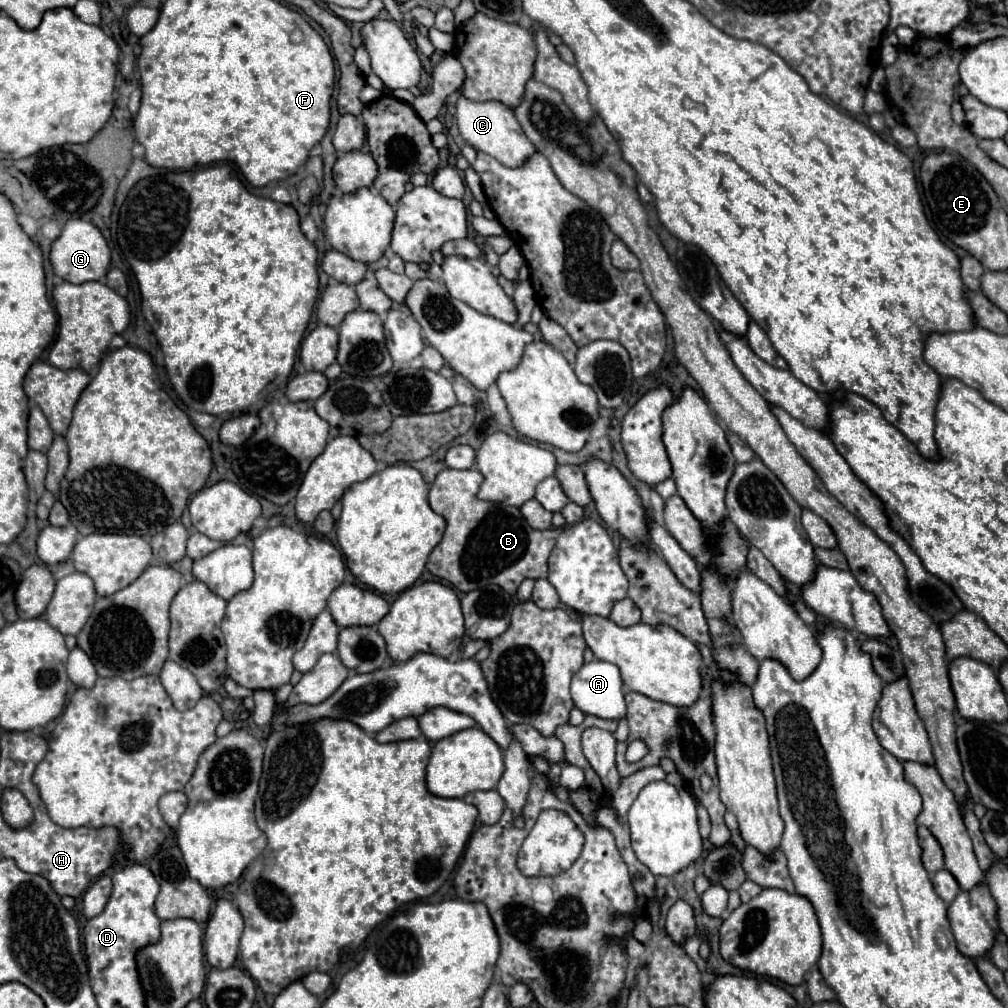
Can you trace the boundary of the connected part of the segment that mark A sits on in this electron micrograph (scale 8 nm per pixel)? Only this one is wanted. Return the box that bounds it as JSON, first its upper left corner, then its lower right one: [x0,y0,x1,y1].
[572,659,626,721]

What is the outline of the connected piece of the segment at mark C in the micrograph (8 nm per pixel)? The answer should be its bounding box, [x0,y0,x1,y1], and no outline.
[456,97,536,167]

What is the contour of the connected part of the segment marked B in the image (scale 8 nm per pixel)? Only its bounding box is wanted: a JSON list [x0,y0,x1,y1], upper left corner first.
[426,469,560,597]

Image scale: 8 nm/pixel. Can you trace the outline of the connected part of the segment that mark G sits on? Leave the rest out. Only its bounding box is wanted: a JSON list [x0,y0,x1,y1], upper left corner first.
[50,219,110,285]

